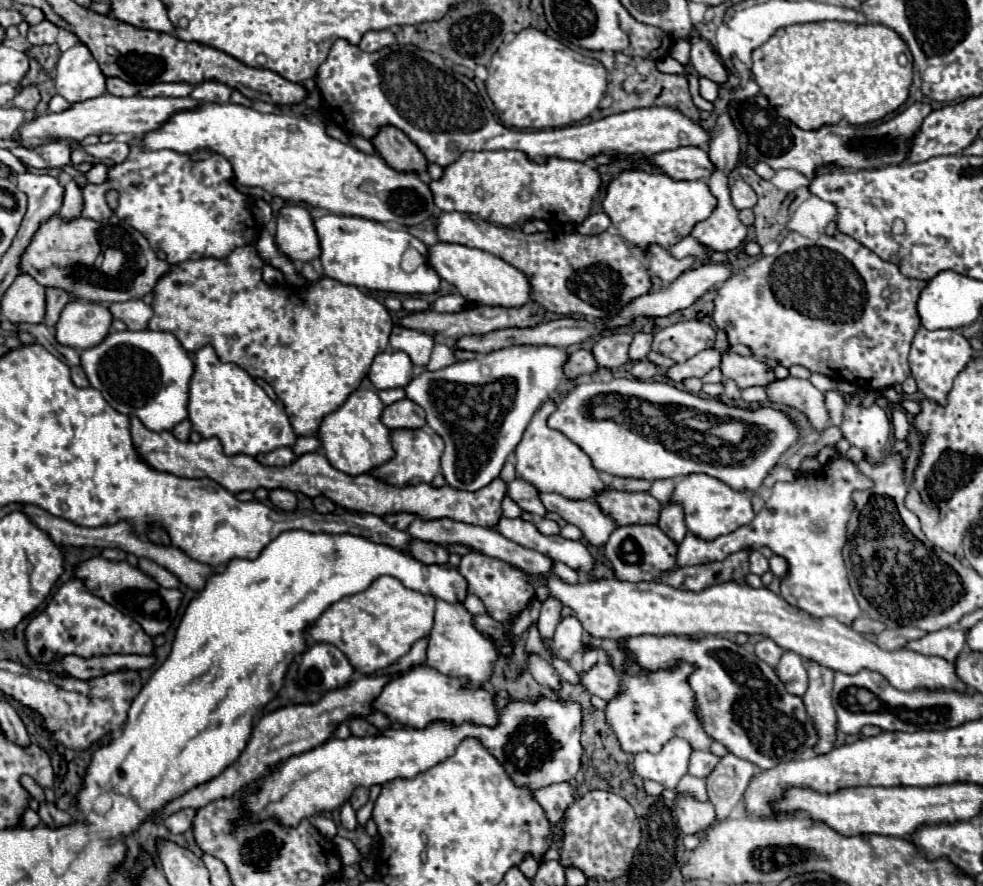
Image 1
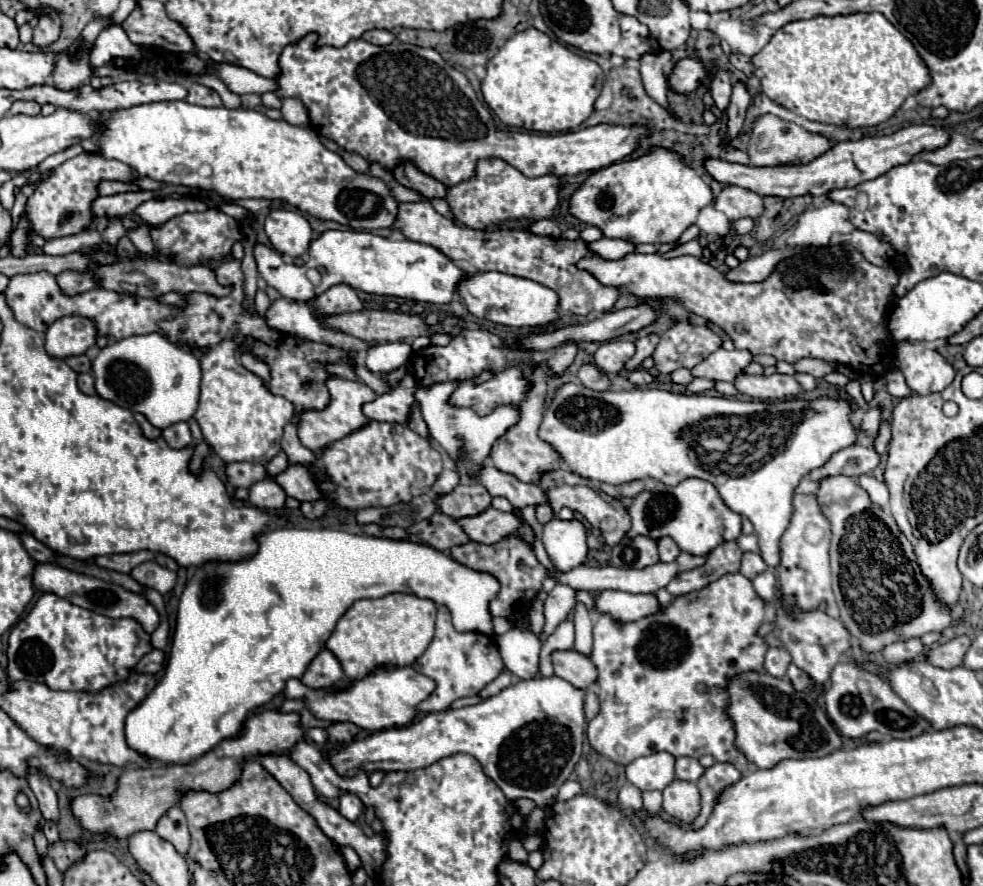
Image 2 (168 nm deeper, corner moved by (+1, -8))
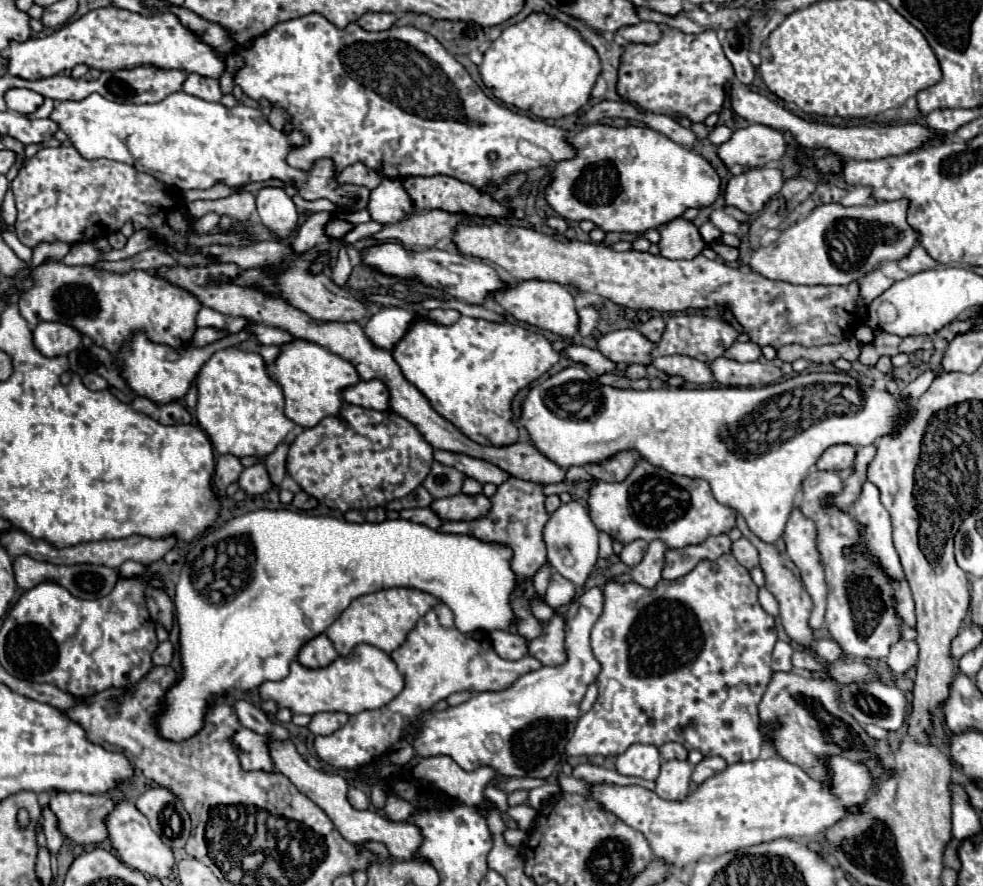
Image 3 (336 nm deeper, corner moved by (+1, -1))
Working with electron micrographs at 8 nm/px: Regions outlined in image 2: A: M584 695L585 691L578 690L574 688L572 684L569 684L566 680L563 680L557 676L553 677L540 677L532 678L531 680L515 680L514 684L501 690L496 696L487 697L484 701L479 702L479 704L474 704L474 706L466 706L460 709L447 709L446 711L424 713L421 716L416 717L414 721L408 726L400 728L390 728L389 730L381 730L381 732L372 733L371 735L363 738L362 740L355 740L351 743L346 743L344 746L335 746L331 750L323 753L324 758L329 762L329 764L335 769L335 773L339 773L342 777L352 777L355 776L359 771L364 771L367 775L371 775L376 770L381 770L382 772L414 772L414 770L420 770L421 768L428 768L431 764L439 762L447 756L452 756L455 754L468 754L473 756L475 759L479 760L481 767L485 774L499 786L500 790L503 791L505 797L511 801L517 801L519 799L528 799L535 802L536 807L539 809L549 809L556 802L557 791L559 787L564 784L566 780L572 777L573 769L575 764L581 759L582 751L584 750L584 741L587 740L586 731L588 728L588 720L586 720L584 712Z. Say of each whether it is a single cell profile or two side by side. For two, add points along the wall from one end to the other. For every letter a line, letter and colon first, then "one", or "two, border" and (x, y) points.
A: one

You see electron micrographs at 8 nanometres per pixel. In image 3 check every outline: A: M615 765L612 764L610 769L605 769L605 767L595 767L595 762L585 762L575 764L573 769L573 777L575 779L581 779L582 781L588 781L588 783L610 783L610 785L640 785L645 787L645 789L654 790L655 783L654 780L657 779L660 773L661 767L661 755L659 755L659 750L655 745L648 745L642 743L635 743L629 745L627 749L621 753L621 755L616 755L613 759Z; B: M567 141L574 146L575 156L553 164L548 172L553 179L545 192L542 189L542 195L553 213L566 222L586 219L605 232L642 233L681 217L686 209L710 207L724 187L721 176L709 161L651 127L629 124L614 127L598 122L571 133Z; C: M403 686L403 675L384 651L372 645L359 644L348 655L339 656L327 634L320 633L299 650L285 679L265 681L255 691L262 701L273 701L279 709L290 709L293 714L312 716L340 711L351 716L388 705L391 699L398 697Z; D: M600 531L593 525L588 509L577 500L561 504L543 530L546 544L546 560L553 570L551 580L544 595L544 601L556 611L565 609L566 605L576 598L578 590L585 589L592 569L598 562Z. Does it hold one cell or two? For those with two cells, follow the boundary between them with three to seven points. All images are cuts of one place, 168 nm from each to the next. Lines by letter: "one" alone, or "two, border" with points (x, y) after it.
A: two, border (612, 768), (628, 776), (636, 776), (653, 781)
B: one
C: two, border (340, 656), (337, 656), (329, 664), (316, 668), (309, 668), (296, 660)
D: two, border (553, 571), (557, 571), (570, 580), (577, 590)

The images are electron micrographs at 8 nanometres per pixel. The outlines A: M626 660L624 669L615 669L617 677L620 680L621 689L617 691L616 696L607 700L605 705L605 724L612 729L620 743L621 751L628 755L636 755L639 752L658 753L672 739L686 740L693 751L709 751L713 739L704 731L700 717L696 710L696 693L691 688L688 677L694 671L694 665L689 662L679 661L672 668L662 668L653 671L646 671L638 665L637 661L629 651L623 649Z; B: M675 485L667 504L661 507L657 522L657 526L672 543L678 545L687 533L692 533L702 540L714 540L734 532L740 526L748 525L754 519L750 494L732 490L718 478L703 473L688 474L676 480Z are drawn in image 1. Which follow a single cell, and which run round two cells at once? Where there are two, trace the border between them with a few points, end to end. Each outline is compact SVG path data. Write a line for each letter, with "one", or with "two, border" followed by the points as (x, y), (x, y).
A: one
B: two, border (667, 503), (676, 503), (681, 508), (683, 522), (689, 532)

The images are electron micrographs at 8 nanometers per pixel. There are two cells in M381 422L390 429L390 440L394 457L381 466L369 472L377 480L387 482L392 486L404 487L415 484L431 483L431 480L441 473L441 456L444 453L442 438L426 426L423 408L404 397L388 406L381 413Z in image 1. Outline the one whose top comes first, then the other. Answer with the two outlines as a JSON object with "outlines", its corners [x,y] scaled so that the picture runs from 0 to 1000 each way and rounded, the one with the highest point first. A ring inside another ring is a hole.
{"outlines":[[[[414,448],[392,458],[391,464],[388,466],[387,474],[396,484],[422,484],[433,481],[430,460]]],[[[432,481],[422,484],[397,484],[397,497],[401,516],[375,533],[384,542],[404,550],[421,549],[422,546],[438,545],[438,542],[449,534],[449,515],[452,511],[453,502],[450,494],[438,483]]]]}

